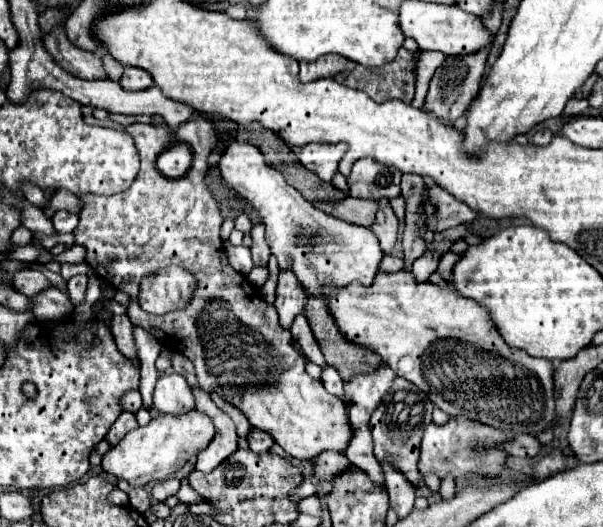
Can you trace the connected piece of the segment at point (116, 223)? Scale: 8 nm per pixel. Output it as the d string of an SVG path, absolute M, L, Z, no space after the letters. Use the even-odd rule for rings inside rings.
M195 116L199 120L189 120L177 128L175 134L167 130L165 124L117 124L113 120L103 120L103 122L93 122L99 126L109 126L109 128L121 128L129 132L137 144L137 150L141 154L141 170L135 178L135 182L124 192L113 194L113 196L81 196L81 212L79 212L79 226L73 230L75 234L75 244L85 246L85 262L91 268L105 268L109 274L109 282L129 294L129 318L135 326L145 328L151 332L163 348L169 352L177 352L187 356L197 372L199 386L205 392L217 392L223 400L229 404L237 406L249 420L251 426L265 430L289 456L297 460L309 460L315 462L321 452L345 452L349 446L349 440L353 436L353 428L349 424L349 414L341 398L325 392L321 388L321 382L311 378L305 372L305 356L297 348L293 336L289 330L279 326L275 306L265 302L257 288L245 280L243 274L233 270L233 266L227 260L227 254L223 250L223 244L219 240L219 228L223 224L223 216L219 212L217 200L211 196L207 184L205 184L205 174L207 174L207 156L215 148L217 134L213 130L213 124L205 120L203 116ZM171 140L181 140L187 142L193 150L193 164L189 172L177 180L165 180L163 174L157 170L157 154L161 154ZM171 264L179 264L195 274L199 280L199 286L195 290L195 296L183 312L171 312L165 316L153 316L141 310L137 292L139 292L139 280L147 276L149 272L155 272L157 268L165 268Z

